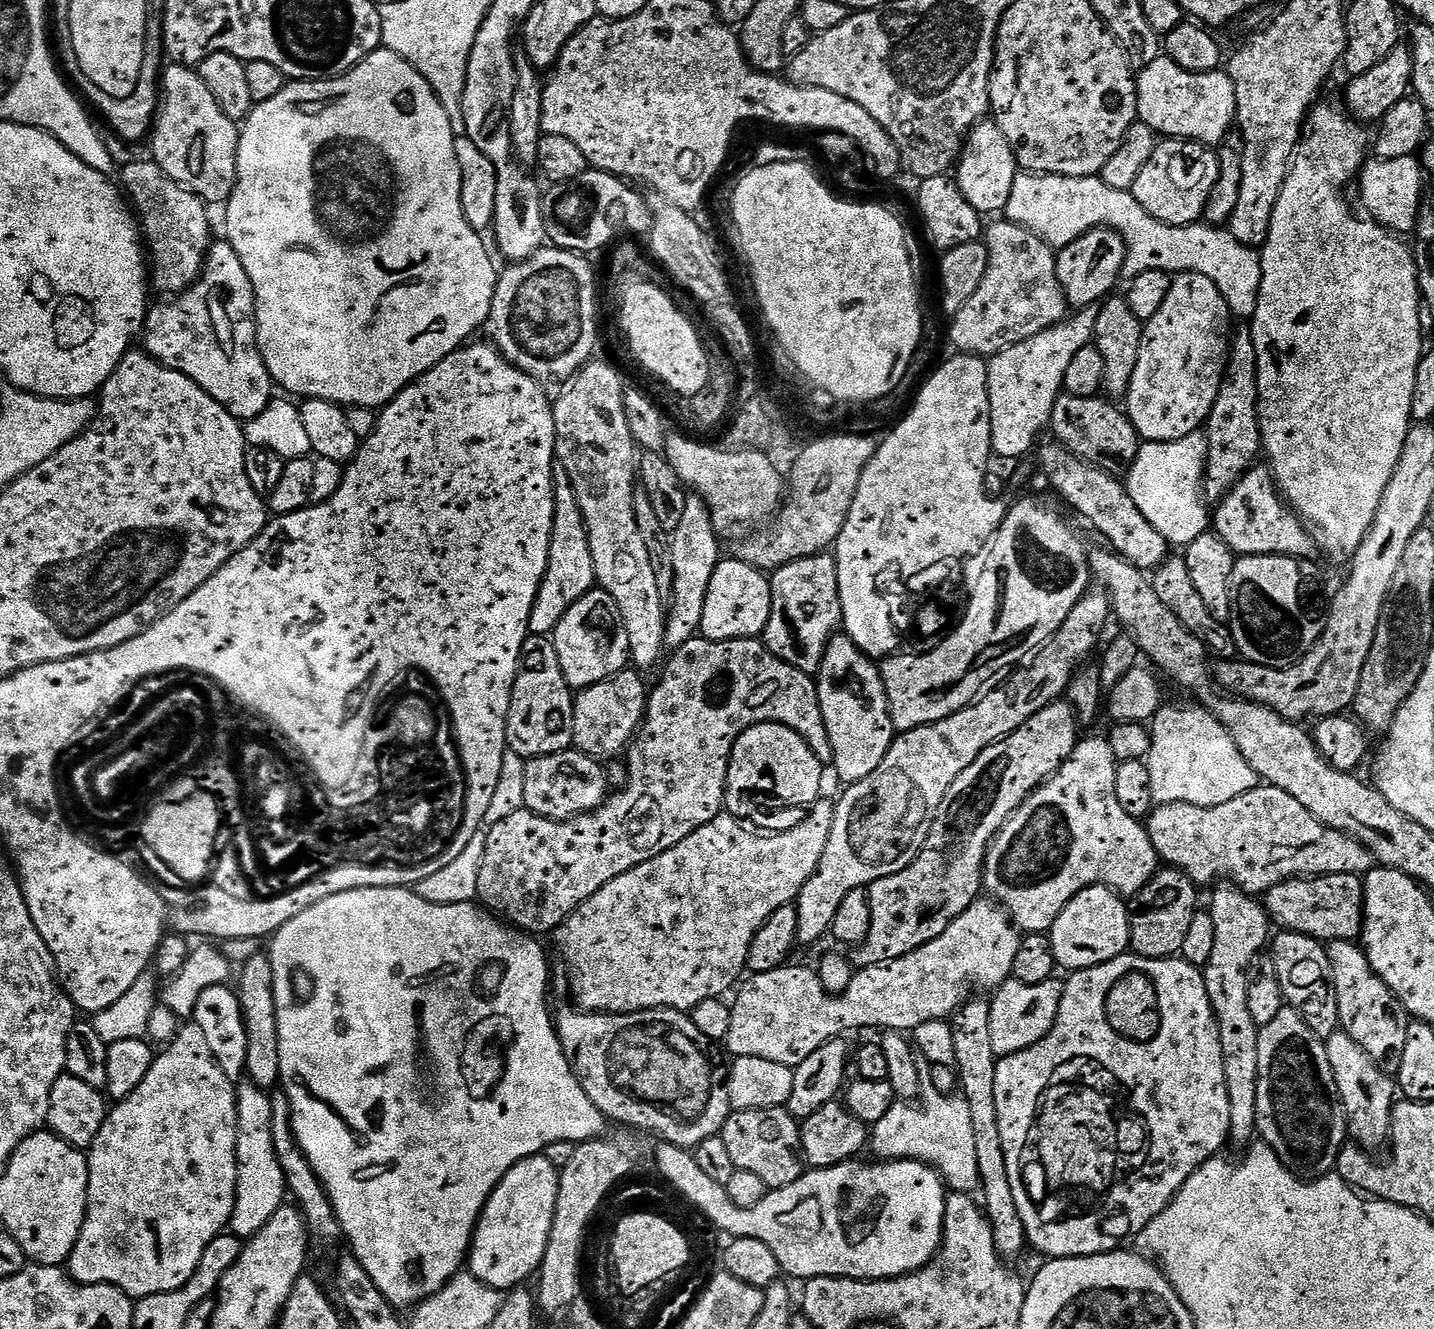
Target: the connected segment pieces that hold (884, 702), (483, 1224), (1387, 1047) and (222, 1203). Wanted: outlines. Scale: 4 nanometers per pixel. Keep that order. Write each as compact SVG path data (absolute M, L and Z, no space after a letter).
M834 634L828 640L815 681L822 718L826 722L826 734L830 734L831 767L836 768L841 785L857 784L878 770L894 739L892 716L888 713L888 695L877 661L862 654L850 637Z
M544 1155L527 1156L518 1162L500 1179L500 1185L492 1192L486 1202L480 1221L476 1224L476 1232L472 1235L472 1247L466 1261L472 1275L478 1277L487 1288L515 1290L537 1275L540 1263L546 1254L546 1242L550 1238L550 1230L554 1222L554 1210L558 1202L558 1186L560 1173Z
M1330 940L1327 941L1328 961L1332 972L1332 988L1336 991L1336 1001L1338 1002L1338 1014L1340 1015L1340 1028L1350 1038L1362 1048L1364 1053L1388 1076L1395 1077L1402 1066L1402 1054L1406 1050L1406 1030L1410 1023L1410 1017L1405 1008L1398 1002L1398 998L1374 974L1370 962L1364 954L1364 949L1359 943L1350 940Z
M179 1029L164 1052L153 1059L150 1070L146 1070L146 1078L142 1078L142 1086L134 1090L126 1099L119 1101L104 1119L102 1130L98 1130L98 1138L87 1149L88 1157L88 1209L82 1226L82 1234L78 1234L78 1242L66 1261L66 1271L78 1284L116 1284L116 1276L140 1276L140 1296L153 1296L163 1292L173 1292L186 1282L190 1282L190 1274L198 1270L198 1262L202 1262L202 1254L206 1254L206 1246L214 1242L231 1225L232 1211L236 1201L236 1143L238 1134L238 1106L236 1105L237 1085L222 1074L216 1065L214 1054L208 1044L204 1044L204 1036L200 1032L186 1032Z

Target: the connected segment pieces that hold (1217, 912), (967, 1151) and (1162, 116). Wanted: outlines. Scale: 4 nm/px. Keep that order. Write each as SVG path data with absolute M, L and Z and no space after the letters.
M1220 886L1216 890L1217 892L1212 896L1212 905L1210 905L1210 911L1214 918L1214 954L1210 954L1210 962L1203 965L1202 971L1206 982L1206 994L1210 996L1210 1006L1216 1015L1218 1038L1222 1046L1226 1090L1230 1098L1228 1138L1233 1145L1236 1143L1248 1146L1253 1143L1254 1137L1257 1135L1256 1107L1258 1106L1258 1038L1260 1037L1260 1028L1254 1022L1254 1018L1250 1018L1250 1006L1246 1003L1246 990L1250 979L1250 969L1260 954L1256 952L1262 951L1263 948L1265 951L1266 945L1269 943L1270 921L1268 913L1264 911L1263 903L1257 897L1249 896L1247 892L1243 892L1235 886Z
M897 1102L879 1122L870 1128L870 1152L877 1161L920 1160L929 1164L944 1181L948 1192L981 1191L978 1174L978 1153L974 1147L974 1130L968 1124L967 1115L960 1114L953 1120L944 1121L932 1112L912 1108L911 1103Z
M1161 55L1136 76L1136 115L1161 137L1195 140L1205 146L1219 146L1236 124L1234 82L1227 71L1191 72Z

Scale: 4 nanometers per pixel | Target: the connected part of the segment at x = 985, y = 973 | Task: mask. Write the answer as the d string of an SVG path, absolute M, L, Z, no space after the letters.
M977 898L961 916L950 922L950 926L946 926L946 930L942 930L942 934L938 934L938 938L887 964L859 969L853 975L850 986L846 986L840 996L828 995L811 967L785 966L749 975L739 985L735 993L736 1001L730 1004L730 1034L726 1041L729 1057L766 1058L770 1062L782 1062L782 1066L794 1070L806 1062L806 1058L810 1058L818 1046L833 1038L843 1037L848 1034L844 1032L852 1032L855 1028L880 1028L908 1034L913 1028L922 1026L922 1022L948 1020L975 993L972 992L975 988L980 991L977 993L988 994L1001 988L1010 979L1021 939L1021 933L1013 924L1011 916L999 904L988 898Z

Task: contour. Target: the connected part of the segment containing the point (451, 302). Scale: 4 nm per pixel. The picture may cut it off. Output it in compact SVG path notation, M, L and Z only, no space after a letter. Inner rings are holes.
M381 47L371 52L361 64L355 64L349 72L343 76L335 76L333 80L294 80L285 83L281 92L274 94L270 102L262 102L255 105L248 119L243 121L240 128L240 145L236 155L236 185L232 191L232 197L228 199L224 216L224 224L228 227L226 239L234 246L238 258L242 258L242 266L246 266L246 274L250 274L250 286L254 286L254 298L256 299L256 344L260 348L262 358L266 362L266 370L270 370L272 383L277 389L285 388L287 395L292 398L304 400L325 400L331 404L341 406L366 406L367 408L379 409L381 406L393 400L400 391L413 380L417 380L425 372L429 372L434 365L442 362L461 347L465 342L471 341L476 331L483 329L488 322L490 306L494 302L494 290L498 268L492 265L492 256L484 245L485 237L475 232L466 222L466 214L462 214L462 170L458 170L458 158L456 157L457 133L452 131L450 118L442 106L442 102L436 96L436 91L422 78L422 74L410 62L406 62L398 54L394 54L389 48Z

